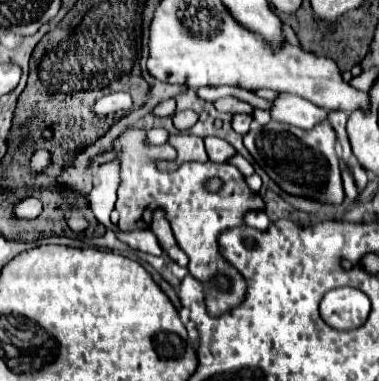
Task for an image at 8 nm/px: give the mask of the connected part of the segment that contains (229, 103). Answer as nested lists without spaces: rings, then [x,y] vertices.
[[[224,97],[214,101],[214,107],[218,111],[228,111],[228,113],[246,113],[246,115],[254,115],[254,107],[236,99],[236,97]]]

